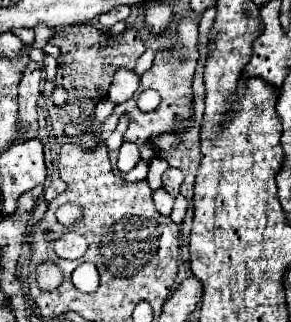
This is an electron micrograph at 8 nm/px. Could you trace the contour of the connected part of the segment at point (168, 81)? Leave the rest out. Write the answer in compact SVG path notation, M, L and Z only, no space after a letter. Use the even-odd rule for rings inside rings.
M180 18L176 24L176 34L172 36L172 40L176 42L176 48L170 50L162 50L156 54L152 68L142 76L140 80L140 88L138 92L146 88L156 88L156 92L162 96L160 106L154 112L142 112L136 106L136 96L124 104L118 104L114 108L114 114L106 120L102 132L98 134L98 140L106 140L110 136L108 130L110 128L110 120L120 120L120 114L128 116L128 130L126 130L126 142L134 142L134 144L144 144L164 132L172 132L176 128L176 124L180 124L182 120L190 118L192 112L192 76L194 76L194 66L198 60L198 24L190 18Z

